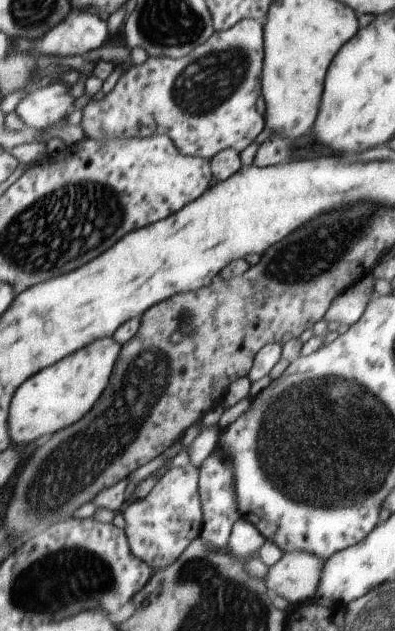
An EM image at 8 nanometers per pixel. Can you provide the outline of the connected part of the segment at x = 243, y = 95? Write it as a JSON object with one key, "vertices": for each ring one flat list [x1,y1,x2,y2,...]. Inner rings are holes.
{"vertices":[[244,19,227,31,214,31,205,43,179,59,148,56,143,65,132,64,106,96,87,103,82,109,80,125,87,138,101,141,168,135,189,157,212,159,227,148,242,152,265,127,265,119,255,107,257,97,261,95,263,50,263,23]]}

